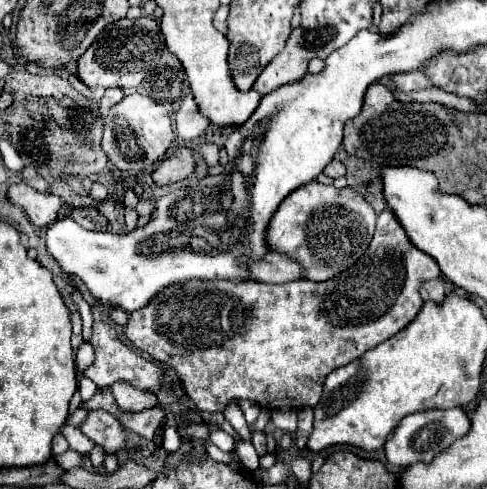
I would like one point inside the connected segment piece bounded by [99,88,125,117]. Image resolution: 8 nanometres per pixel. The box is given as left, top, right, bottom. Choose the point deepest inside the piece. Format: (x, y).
(111, 96)

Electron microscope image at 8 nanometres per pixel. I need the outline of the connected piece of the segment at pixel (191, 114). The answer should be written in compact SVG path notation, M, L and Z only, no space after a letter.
M191 94L185 96L181 108L177 110L177 116L175 116L175 124L177 124L177 134L185 140L185 142L191 142L195 138L199 138L207 126L209 126L209 120L205 120L199 112L197 112L197 104L193 100Z

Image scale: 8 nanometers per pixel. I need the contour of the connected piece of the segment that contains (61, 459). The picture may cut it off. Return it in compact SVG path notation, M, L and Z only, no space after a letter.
M67 450L65 454L55 456L55 460L59 462L59 466L61 466L61 468L71 470L71 468L79 468L79 466L83 466L85 456L83 456L83 454L79 454L79 452L75 452L75 450Z

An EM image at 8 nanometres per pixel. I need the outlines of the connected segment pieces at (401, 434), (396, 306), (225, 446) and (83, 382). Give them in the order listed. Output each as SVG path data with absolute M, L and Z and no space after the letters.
M451 408L451 410L427 410L427 412L415 412L405 416L395 432L387 438L385 444L385 456L389 464L397 468L409 468L409 464L429 464L435 456L443 454L455 440L467 436L471 430L471 420L465 414L463 408Z
M383 210L367 252L349 270L331 280L293 280L287 284L193 280L185 282L183 288L181 284L169 286L147 308L131 314L125 336L151 358L177 370L187 396L199 410L223 412L233 398L251 400L269 412L287 408L301 410L305 406L315 408L327 374L403 330L423 306L419 286L435 276L441 276L437 262L415 248L395 216Z
M205 422L205 424L207 424L207 428L209 428L209 440L211 440L219 450L231 452L235 438L229 436L229 434L225 434L225 432L219 428L219 424L215 424L215 422Z
M82 377L79 381L81 401L88 401L96 392L97 386L87 377Z

